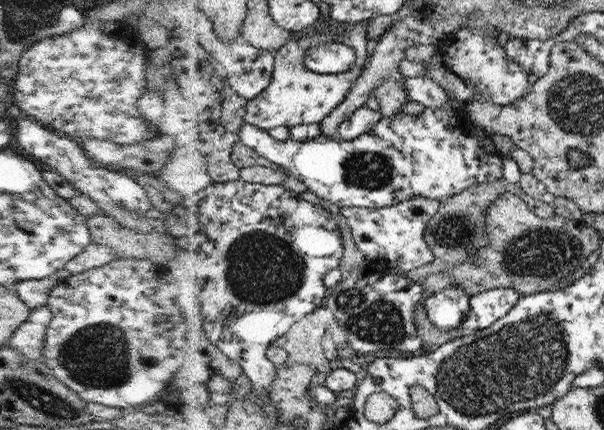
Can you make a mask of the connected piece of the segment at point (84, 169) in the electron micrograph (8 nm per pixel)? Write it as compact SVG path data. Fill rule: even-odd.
M18 118L17 142L24 151L48 164L51 170L58 172L72 183L78 193L85 194L95 201L101 213L111 215L121 226L137 228L141 232L159 230L164 233L165 215L152 205L151 198L146 188L135 179L125 175L124 172L111 169L92 161L82 147L72 137L59 134L59 132L47 130L40 121L35 118ZM136 212L144 214L144 218L138 218Z

